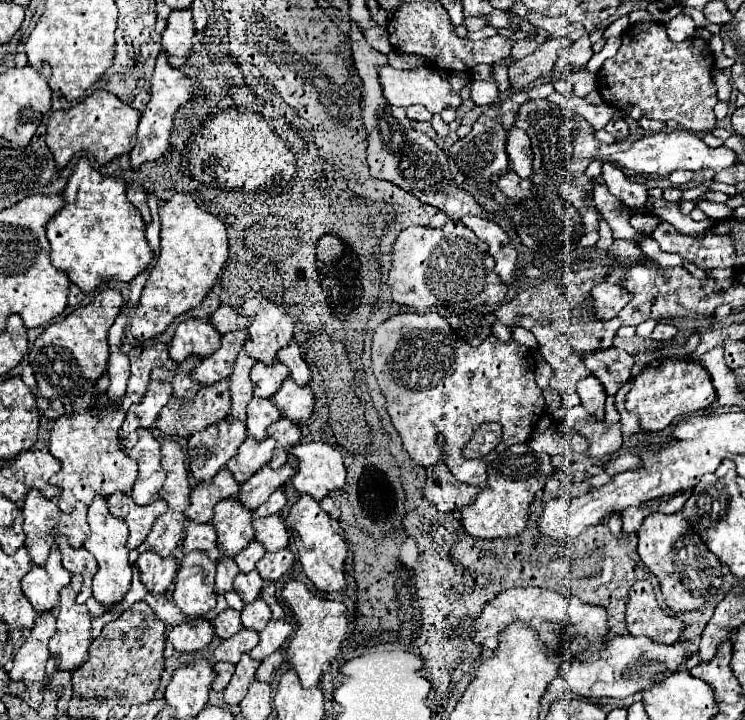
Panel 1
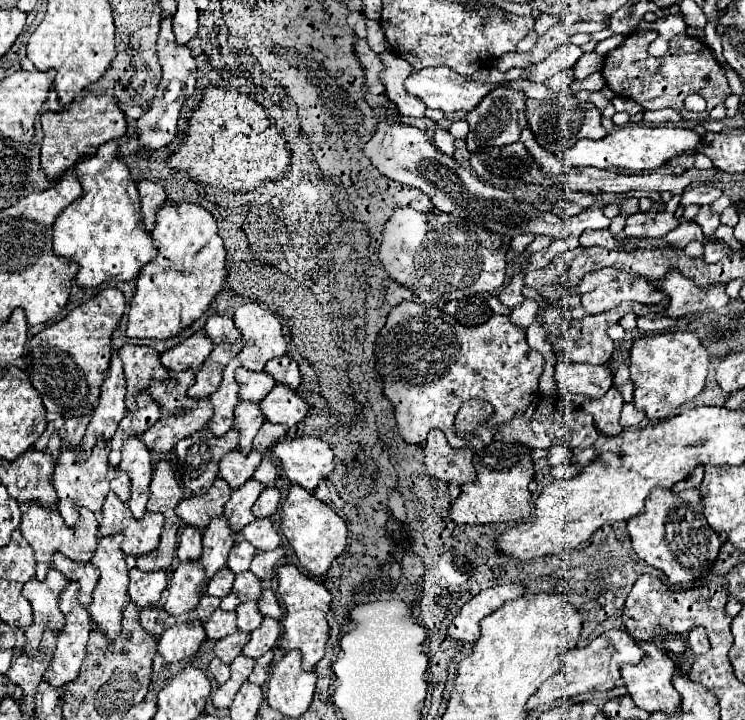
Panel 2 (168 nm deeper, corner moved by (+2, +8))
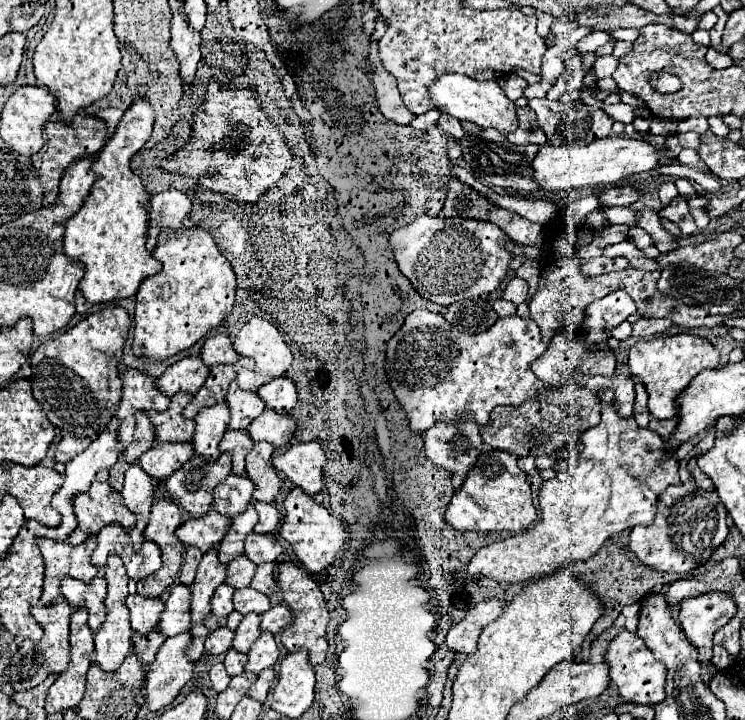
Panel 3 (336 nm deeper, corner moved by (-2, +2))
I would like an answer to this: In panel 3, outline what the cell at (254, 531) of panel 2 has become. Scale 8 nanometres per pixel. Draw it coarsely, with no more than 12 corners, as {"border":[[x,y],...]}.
{"border":[[251,532],[245,554],[251,562],[273,562],[283,552],[269,534]]}

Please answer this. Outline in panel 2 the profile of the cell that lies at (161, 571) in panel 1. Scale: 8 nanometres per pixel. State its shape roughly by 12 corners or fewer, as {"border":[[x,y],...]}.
{"border":[[133,568],[127,594],[137,608],[159,604],[167,586],[163,570]]}

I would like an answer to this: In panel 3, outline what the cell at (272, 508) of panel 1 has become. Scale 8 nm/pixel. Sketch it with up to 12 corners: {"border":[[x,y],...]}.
{"border":[[253,502],[259,522],[255,532],[275,532],[281,512],[275,504]]}

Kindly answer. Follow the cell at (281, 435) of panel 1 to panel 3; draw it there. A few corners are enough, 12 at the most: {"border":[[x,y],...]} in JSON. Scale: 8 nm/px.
{"border":[[257,442],[247,454],[253,498],[273,502],[281,478],[271,466],[271,442]]}

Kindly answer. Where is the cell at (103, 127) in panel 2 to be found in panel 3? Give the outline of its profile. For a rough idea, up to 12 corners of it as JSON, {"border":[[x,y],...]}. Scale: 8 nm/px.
{"border":[[75,116],[45,126],[39,176],[55,204],[65,170],[105,146],[105,122]]}

